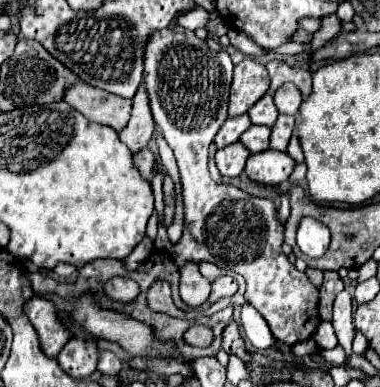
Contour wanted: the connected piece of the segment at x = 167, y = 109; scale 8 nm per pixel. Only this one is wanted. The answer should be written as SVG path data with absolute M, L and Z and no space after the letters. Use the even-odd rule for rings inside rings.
M180 25L166 27L162 31L154 31L146 43L146 55L144 55L144 85L150 99L150 109L154 115L154 121L172 147L178 167L180 167L180 179L182 179L182 197L184 197L184 211L186 211L186 225L182 239L170 249L176 265L184 265L184 261L216 261L222 269L232 269L240 273L246 279L246 302L252 304L254 309L262 313L262 317L268 321L272 335L278 341L284 341L288 345L294 345L298 341L306 341L316 331L320 317L318 317L318 291L308 281L308 277L298 271L288 257L282 253L282 227L276 221L276 203L270 199L252 197L238 187L228 185L216 185L210 179L208 173L208 147L214 141L218 129L228 119L228 95L230 95L230 83L232 83L232 59L222 49L212 53L208 43L204 39L198 39L194 31L188 31Z

